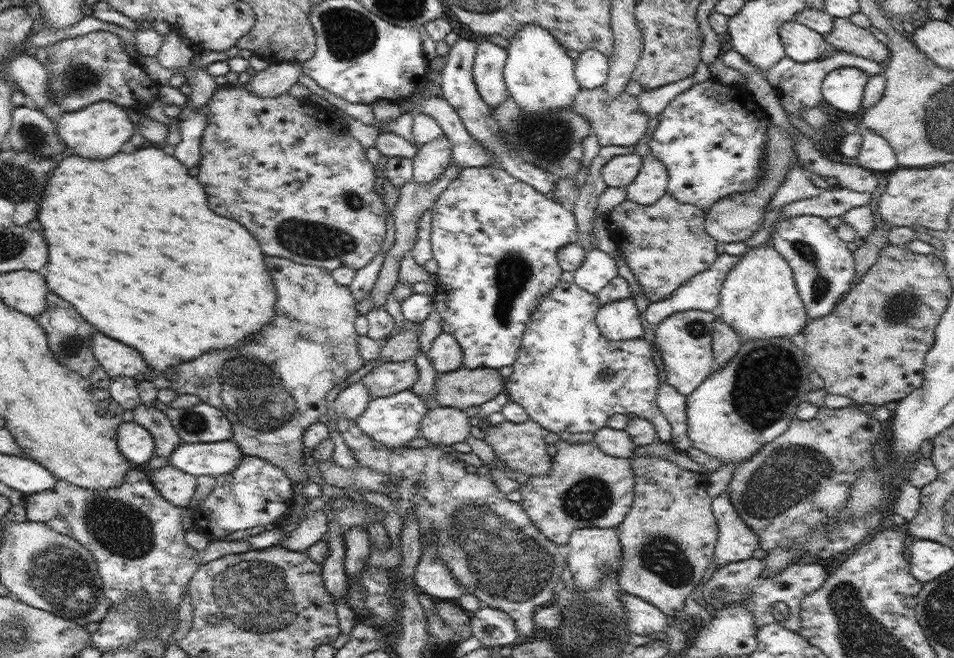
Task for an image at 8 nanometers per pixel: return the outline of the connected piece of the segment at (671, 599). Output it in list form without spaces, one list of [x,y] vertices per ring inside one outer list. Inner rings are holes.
[[[651,455],[634,457],[630,461],[635,472],[635,493],[630,512],[617,528],[623,552],[618,584],[623,591],[653,604],[669,618],[687,618],[684,604],[700,585],[704,572],[715,558],[715,546],[719,537],[717,520],[711,510],[712,498],[706,492],[708,476]]]

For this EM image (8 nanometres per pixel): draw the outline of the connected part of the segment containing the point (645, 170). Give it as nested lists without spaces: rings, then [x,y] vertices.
[[[650,153],[642,158],[641,170],[636,179],[625,188],[627,200],[650,206],[667,192],[668,180],[668,170]]]

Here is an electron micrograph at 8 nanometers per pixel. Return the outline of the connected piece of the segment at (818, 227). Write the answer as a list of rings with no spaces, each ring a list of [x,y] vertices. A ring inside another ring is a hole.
[[[812,214],[777,221],[774,233],[771,233],[772,246],[793,270],[795,285],[810,319],[830,314],[853,288],[853,252],[847,247],[847,242],[836,235],[836,228],[830,228],[826,219]]]

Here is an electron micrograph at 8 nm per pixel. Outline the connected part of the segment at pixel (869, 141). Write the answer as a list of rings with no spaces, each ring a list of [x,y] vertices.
[[[862,127],[863,143],[858,153],[857,165],[873,173],[894,171],[900,167],[896,160],[894,149],[886,138],[880,136],[874,129]]]

